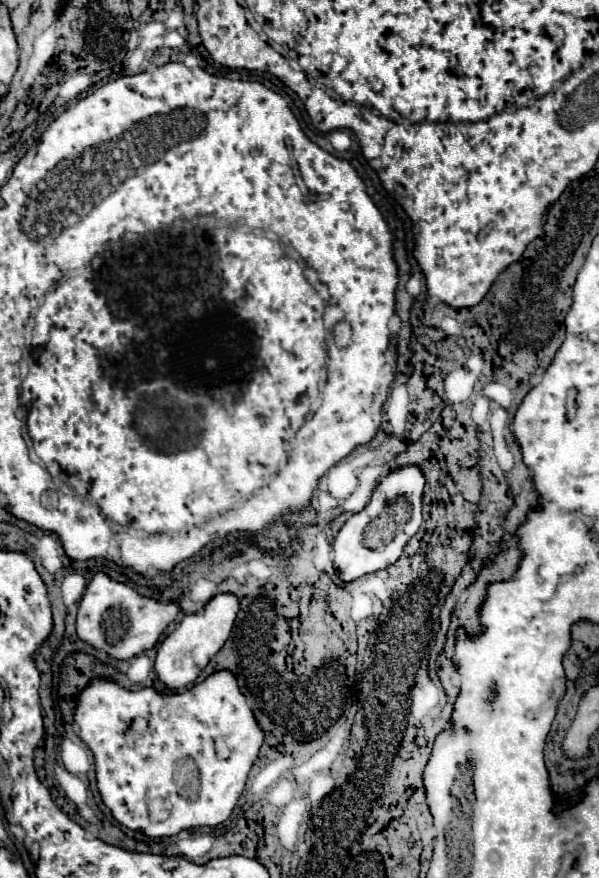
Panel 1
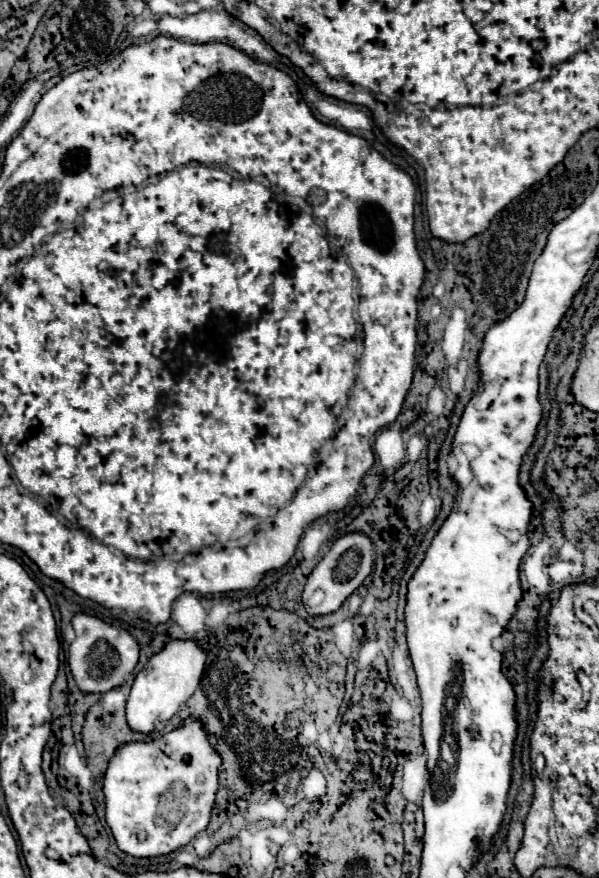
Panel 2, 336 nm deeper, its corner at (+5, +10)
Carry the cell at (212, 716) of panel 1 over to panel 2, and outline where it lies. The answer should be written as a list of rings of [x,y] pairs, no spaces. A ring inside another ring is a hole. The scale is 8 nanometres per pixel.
[[[196,718],[156,742],[134,742],[118,748],[104,774],[106,824],[118,848],[134,858],[166,856],[184,848],[208,826],[222,760],[212,752]]]

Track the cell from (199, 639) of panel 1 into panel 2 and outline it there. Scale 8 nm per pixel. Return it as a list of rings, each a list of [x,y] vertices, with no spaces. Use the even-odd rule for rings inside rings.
[[[192,640],[168,642],[162,652],[154,654],[134,678],[134,684],[126,702],[128,728],[138,734],[162,732],[166,724],[180,712],[180,708],[188,702],[188,698],[198,688],[204,672],[204,660],[206,660],[206,654]]]

